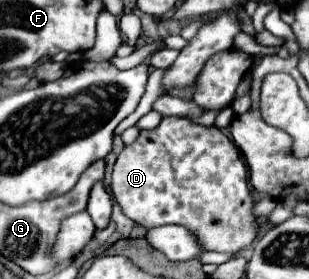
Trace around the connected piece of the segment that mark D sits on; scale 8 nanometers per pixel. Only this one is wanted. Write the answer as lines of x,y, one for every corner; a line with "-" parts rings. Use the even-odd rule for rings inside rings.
164,117
156,129
140,131
138,139
118,155
110,191
128,219
146,229
182,225
196,235
196,241
204,251
234,255
248,247
258,235
258,217
254,215
254,197
248,185
246,163
240,149
216,127
198,125
182,117

